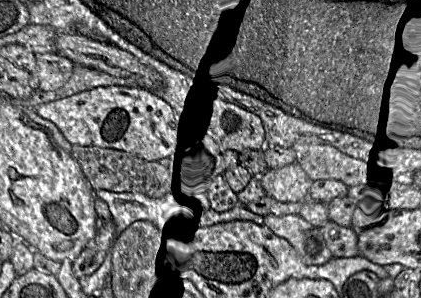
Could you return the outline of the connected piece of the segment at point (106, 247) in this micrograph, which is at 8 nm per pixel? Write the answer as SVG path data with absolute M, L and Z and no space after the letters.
M113 220L99 221L95 236L73 261L73 273L79 279L93 274L103 263L116 239Z

